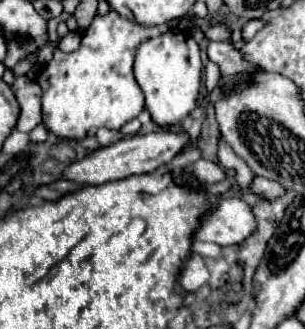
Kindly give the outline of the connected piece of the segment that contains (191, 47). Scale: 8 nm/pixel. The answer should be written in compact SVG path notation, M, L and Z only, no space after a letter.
M169 31L141 43L135 57L135 79L145 93L145 111L159 127L183 123L197 107L201 95L201 71L197 41L183 31Z

